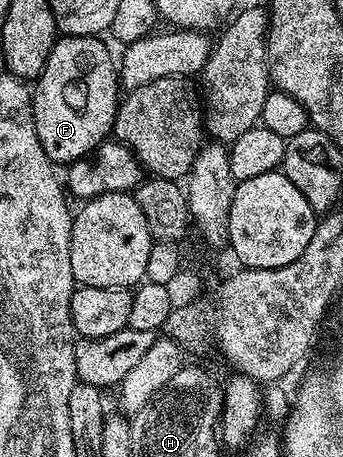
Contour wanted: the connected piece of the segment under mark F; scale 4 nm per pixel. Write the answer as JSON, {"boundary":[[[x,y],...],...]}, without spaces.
{"boundary":[[[58,36],[56,43],[51,47],[51,55],[47,55],[47,63],[40,77],[36,78],[31,89],[35,135],[39,135],[43,151],[47,151],[47,155],[58,166],[62,165],[61,167],[68,167],[81,157],[90,156],[113,131],[119,104],[119,69],[115,64],[115,57],[109,54],[108,47],[101,40],[100,36]]]}

